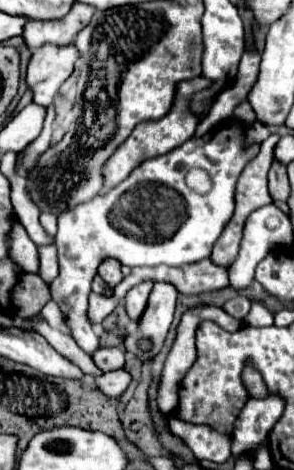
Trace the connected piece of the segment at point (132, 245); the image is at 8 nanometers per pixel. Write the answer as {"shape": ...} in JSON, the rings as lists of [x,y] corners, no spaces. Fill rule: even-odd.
{"shape":[[[228,120],[222,126],[214,128],[214,132],[208,132],[202,138],[192,138],[164,156],[142,162],[124,182],[108,190],[106,194],[98,194],[92,200],[82,202],[72,210],[58,214],[58,232],[56,232],[54,244],[58,250],[60,272],[56,280],[50,284],[50,292],[52,292],[52,300],[60,306],[60,312],[66,318],[72,338],[84,352],[92,354],[100,346],[98,336],[94,334],[92,324],[88,320],[88,296],[90,296],[92,278],[98,266],[102,264],[102,260],[116,258],[122,266],[134,268],[134,266],[158,266],[158,264],[182,266],[182,264],[192,264],[202,258],[208,258],[214,242],[218,240],[218,236],[222,234],[226,222],[234,212],[234,186],[238,180],[238,174],[258,154],[258,148],[260,146],[244,148],[242,124],[238,124],[236,120]],[[192,168],[202,168],[210,174],[212,190],[208,194],[198,194],[186,186],[186,174]]]}

